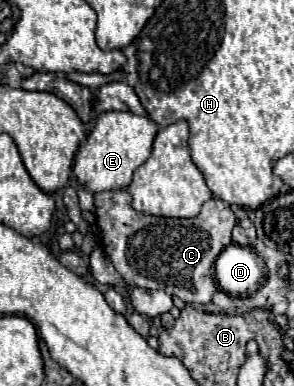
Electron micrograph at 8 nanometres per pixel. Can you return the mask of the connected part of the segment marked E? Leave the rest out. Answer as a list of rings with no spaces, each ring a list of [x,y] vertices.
[[[122,111],[100,113],[94,129],[90,131],[86,143],[78,149],[74,159],[74,175],[78,179],[78,185],[86,187],[90,193],[128,187],[132,173],[150,157],[156,133],[158,129],[148,117]]]

